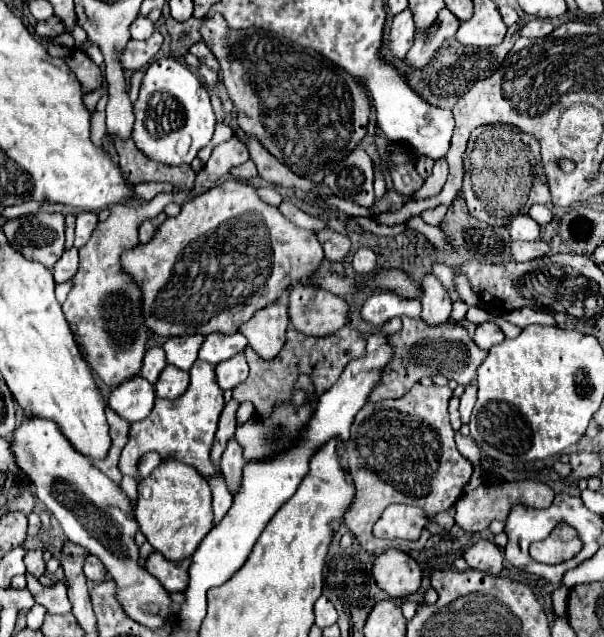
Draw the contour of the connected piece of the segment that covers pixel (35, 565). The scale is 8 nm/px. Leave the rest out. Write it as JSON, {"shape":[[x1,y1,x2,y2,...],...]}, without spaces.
{"shape":[[35,550,29,552,25,556,25,564,27,564,27,572,31,572,35,578,45,574,45,560,43,560,41,552,35,552]]}

